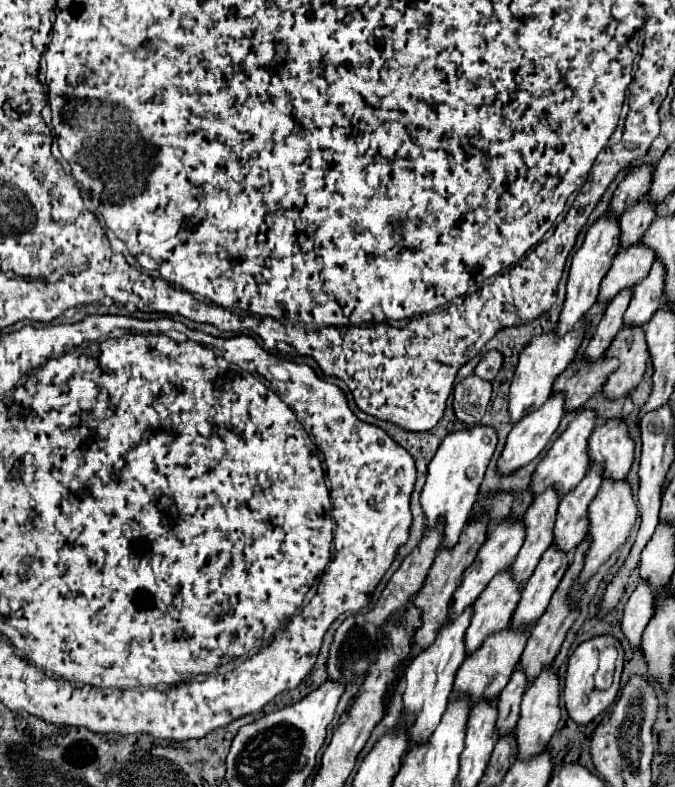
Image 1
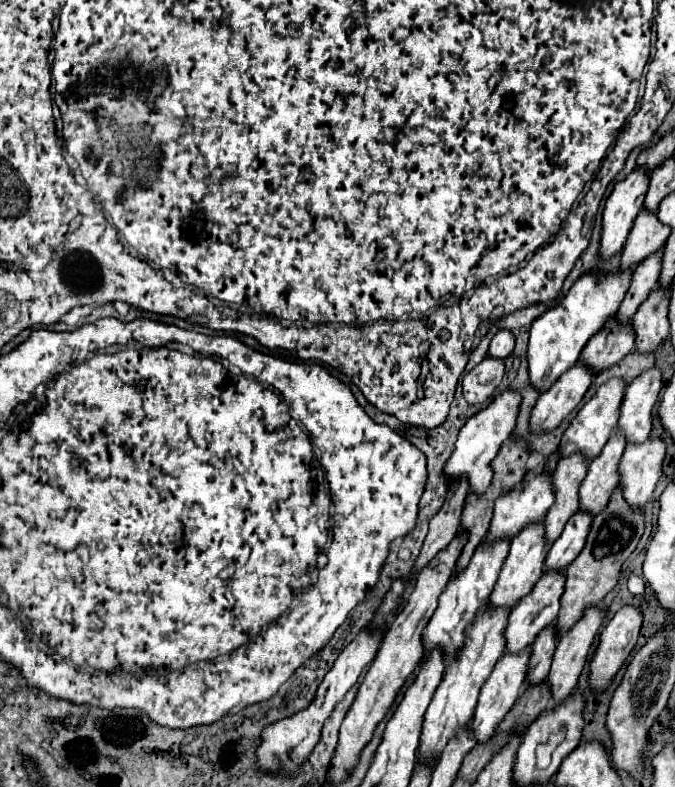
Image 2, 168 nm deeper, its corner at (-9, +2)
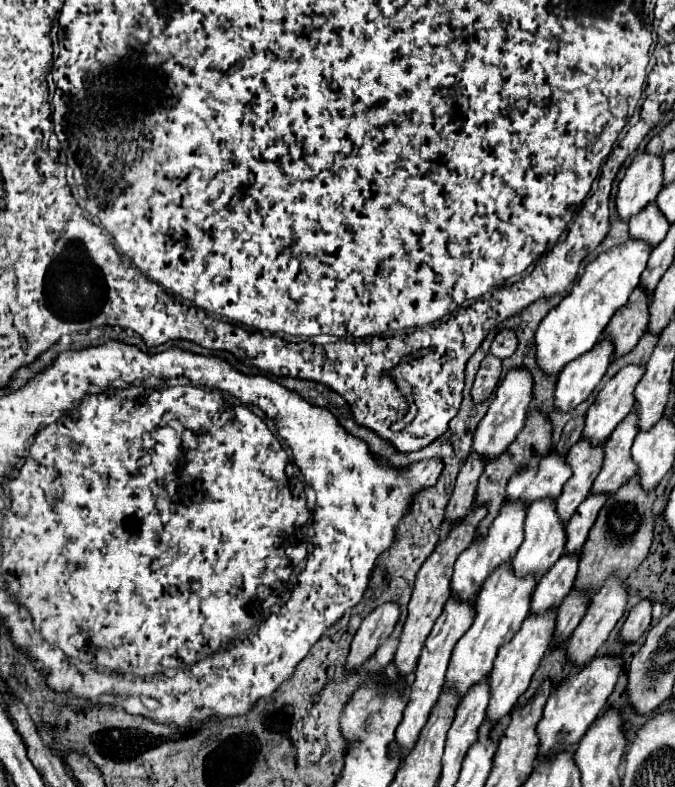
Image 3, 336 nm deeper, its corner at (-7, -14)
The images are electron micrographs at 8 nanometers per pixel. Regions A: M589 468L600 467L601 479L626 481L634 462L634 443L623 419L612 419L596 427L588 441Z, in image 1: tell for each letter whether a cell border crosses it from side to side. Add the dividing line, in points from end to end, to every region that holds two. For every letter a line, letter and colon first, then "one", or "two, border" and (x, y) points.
A: one

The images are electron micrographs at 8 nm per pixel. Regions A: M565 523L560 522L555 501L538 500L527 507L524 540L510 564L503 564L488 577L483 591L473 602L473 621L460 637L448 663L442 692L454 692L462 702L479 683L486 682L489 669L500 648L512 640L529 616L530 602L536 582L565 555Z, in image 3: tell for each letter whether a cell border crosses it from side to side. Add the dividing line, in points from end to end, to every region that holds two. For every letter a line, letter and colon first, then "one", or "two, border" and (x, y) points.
A: two, border (510, 564), (512, 572), (518, 578), (530, 577), (535, 582)

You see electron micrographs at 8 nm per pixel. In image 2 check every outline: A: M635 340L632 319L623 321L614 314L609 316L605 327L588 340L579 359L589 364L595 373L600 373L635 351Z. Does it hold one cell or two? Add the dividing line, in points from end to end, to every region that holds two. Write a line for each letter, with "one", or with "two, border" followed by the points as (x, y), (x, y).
A: one

